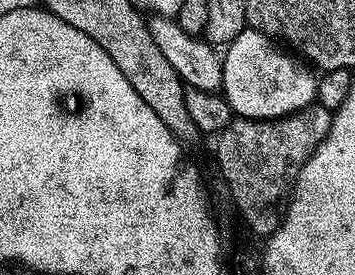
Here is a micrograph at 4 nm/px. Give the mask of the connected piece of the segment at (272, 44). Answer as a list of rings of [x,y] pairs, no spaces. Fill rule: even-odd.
[[[253,29],[241,31],[225,48],[221,58],[223,83],[220,91],[235,116],[243,119],[279,119],[315,102],[318,94],[315,72],[264,33]]]

